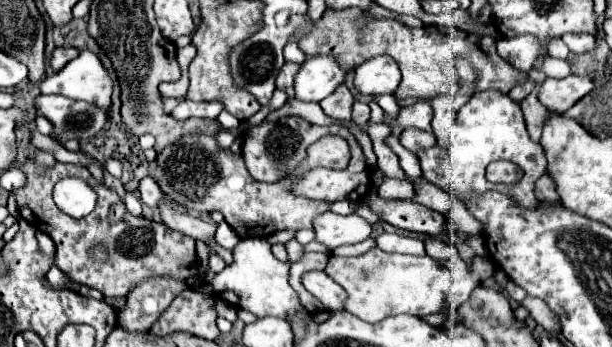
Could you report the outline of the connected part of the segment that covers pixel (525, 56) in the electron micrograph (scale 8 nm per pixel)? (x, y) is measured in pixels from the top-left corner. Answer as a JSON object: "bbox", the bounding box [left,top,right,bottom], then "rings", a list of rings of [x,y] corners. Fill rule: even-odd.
{"bbox":[498,35,542,71],"rings":[[[516,35],[512,39],[498,39],[498,55],[520,71],[530,71],[542,45],[534,35]]]}

